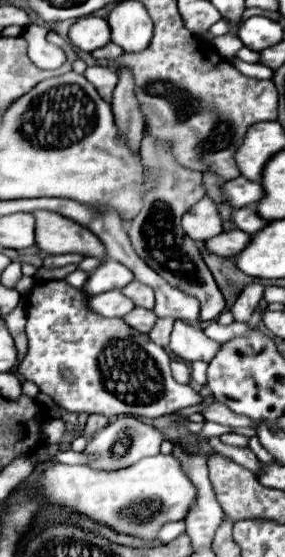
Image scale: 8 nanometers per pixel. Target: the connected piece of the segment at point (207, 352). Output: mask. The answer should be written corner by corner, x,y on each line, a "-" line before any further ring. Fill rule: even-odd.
175,321
169,347
175,355
183,357
185,361
209,363
217,355
217,349
221,349
221,343
209,341
209,337
205,337
201,327
193,327
183,321

